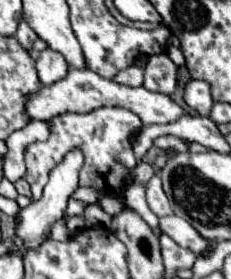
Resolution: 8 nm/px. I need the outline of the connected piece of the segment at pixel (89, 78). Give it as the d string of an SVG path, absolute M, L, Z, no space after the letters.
M69 69L65 79L43 87L37 95L31 95L25 111L31 119L49 121L49 117L57 117L65 111L67 113L87 113L87 111L93 111L97 107L107 107L107 105L119 105L119 107L131 109L133 113L139 115L143 125L167 125L167 123L179 121L179 117L183 117L187 113L169 95L153 93L153 91L147 91L145 87L119 85L115 81L99 77L97 73L93 73L89 69Z

